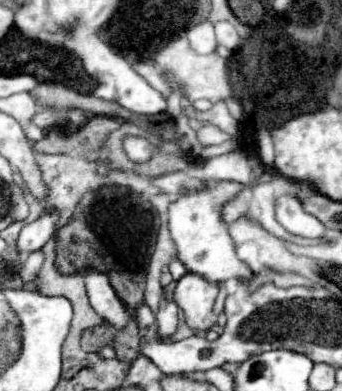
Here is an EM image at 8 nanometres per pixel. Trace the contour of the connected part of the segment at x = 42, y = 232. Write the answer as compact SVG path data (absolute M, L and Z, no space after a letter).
M45 213L35 223L27 223L17 239L17 251L19 253L33 253L43 249L43 245L49 241L49 237L55 233L57 213Z

